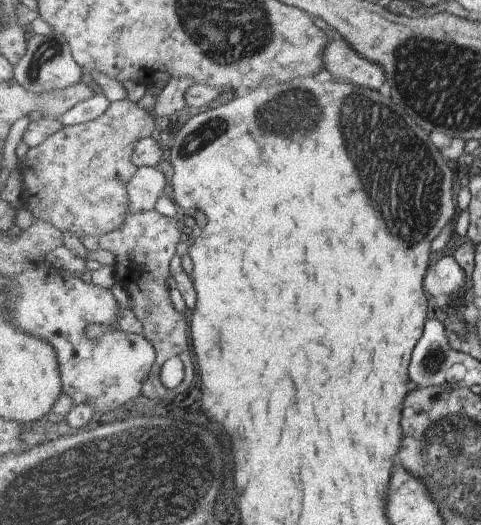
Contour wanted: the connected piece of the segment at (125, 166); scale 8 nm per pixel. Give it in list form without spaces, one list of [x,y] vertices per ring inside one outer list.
[[[124,99],[123,101],[111,103],[109,109],[100,118],[79,125],[65,125],[60,132],[47,138],[40,146],[29,147],[23,159],[17,163],[17,170],[23,175],[21,193],[19,195],[20,207],[25,208],[25,211],[30,212],[30,214],[35,214],[36,221],[47,222],[47,224],[54,225],[61,231],[69,230],[71,233],[79,236],[79,238],[83,238],[85,235],[95,237],[97,235],[111,233],[126,221],[126,214],[131,213],[131,210],[128,208],[127,186],[139,168],[132,162],[135,144],[146,137],[156,136],[157,132],[154,129],[157,122],[159,120],[154,119],[145,110],[141,110],[136,103]]]

